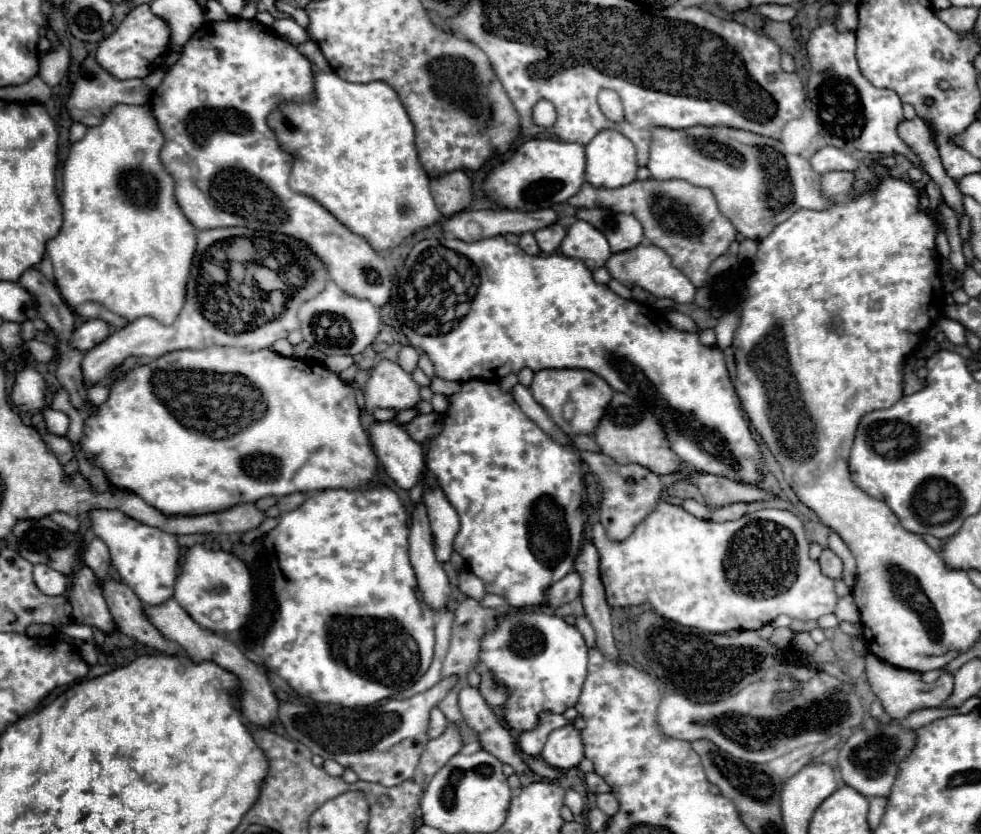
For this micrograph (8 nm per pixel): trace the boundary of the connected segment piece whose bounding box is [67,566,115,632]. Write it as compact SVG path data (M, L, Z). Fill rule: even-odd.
M83 566L79 574L71 576L71 588L69 588L67 598L73 606L75 620L89 626L97 626L103 632L113 630L115 622L97 586L97 578L89 566Z

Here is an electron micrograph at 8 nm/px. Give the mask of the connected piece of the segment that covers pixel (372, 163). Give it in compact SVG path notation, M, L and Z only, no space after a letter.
M319 72L315 76L315 100L313 102L307 102L307 104L295 104L295 102L287 102L283 106L279 106L271 116L269 116L269 126L275 130L277 134L277 140L281 144L283 150L295 154L295 164L293 164L293 170L291 170L291 178L289 178L289 186L295 190L295 192L301 192L301 194L307 194L311 198L315 198L321 206L325 206L337 220L341 220L351 232L363 236L367 242L371 242L371 248L377 250L377 252L383 252L383 250L389 250L389 248L395 248L399 246L405 238L413 236L415 232L423 230L423 228L429 228L433 226L439 218L441 218L441 212L439 208L435 206L433 202L433 196L431 196L431 190L429 190L429 174L423 170L421 162L419 162L419 156L417 156L417 150L415 150L415 134L413 134L413 124L403 108L403 104L399 102L399 96L395 94L395 90L391 86L387 86L385 82L369 82L369 84L353 84L353 82L347 82L343 78L339 78L335 72Z

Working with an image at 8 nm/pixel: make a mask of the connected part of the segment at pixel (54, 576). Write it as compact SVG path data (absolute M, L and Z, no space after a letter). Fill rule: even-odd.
M33 566L33 580L43 594L63 594L67 590L67 576L49 566Z

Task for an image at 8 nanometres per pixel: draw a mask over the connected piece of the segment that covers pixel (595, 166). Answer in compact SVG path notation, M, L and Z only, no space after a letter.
M617 130L599 132L587 146L585 180L591 186L619 188L635 180L637 158L635 146Z

